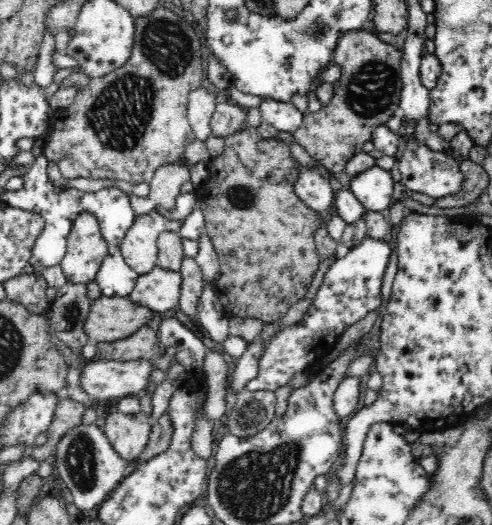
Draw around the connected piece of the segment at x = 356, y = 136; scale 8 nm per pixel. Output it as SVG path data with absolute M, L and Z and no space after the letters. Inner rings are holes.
M368 28L348 31L337 43L337 49L333 53L332 63L341 65L343 76L334 83L335 93L333 99L322 108L313 113L305 114L301 127L290 133L291 143L303 147L307 155L317 161L331 174L343 172L349 160L362 151L362 145L370 140L373 127L381 123L385 124L393 115L400 102L402 53L398 48L380 40Z

